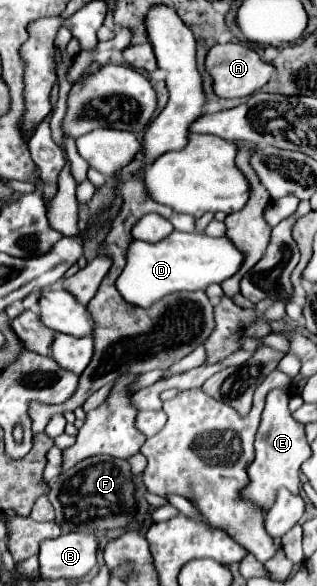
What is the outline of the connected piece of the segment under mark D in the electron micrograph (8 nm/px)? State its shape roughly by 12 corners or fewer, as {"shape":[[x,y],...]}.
{"shape":[[229,237],[133,241],[119,293],[149,307],[223,283],[245,263]]}

